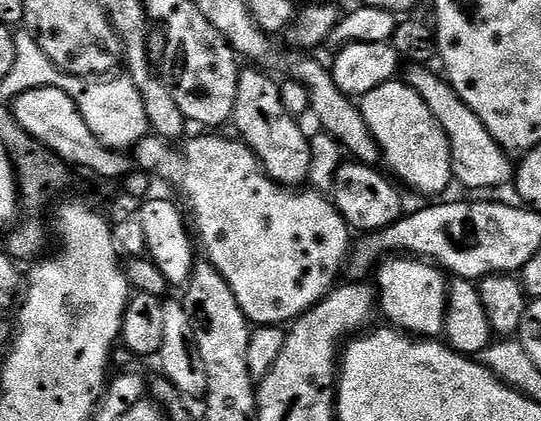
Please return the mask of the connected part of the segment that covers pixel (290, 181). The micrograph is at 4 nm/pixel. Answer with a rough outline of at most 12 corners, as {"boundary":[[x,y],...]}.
{"boundary":[[240,69],[234,133],[272,180],[311,176],[311,139],[280,83]]}

